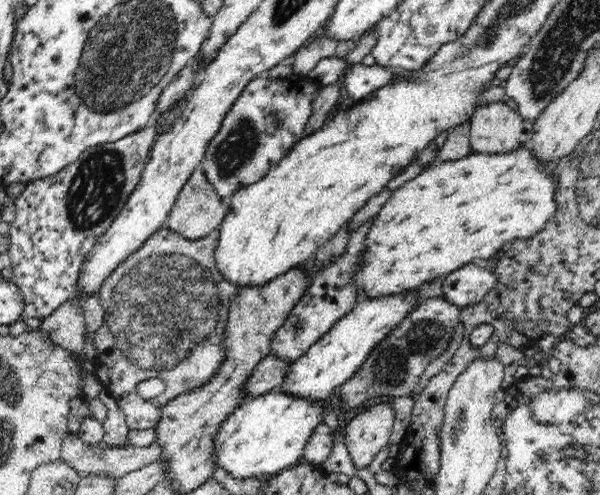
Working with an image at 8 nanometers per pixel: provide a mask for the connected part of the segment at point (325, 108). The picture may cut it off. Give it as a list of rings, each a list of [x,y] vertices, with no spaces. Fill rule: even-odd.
[[[338,79],[336,83],[330,83],[328,86],[318,92],[318,95],[312,102],[313,110],[307,119],[303,135],[308,137],[314,131],[322,129],[322,125],[329,119],[330,114],[335,110],[336,101],[340,98],[340,88],[344,87],[343,79]]]

